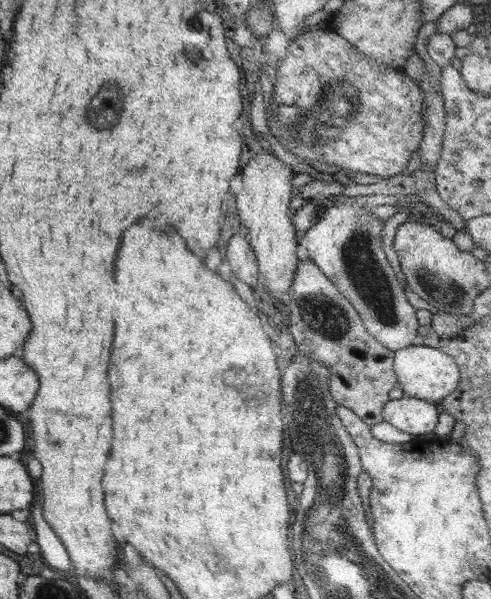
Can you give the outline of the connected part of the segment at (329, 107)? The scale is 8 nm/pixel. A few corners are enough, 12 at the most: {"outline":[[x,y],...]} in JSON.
{"outline":[[342,35],[278,62],[271,135],[303,161],[389,178],[423,91]]}

